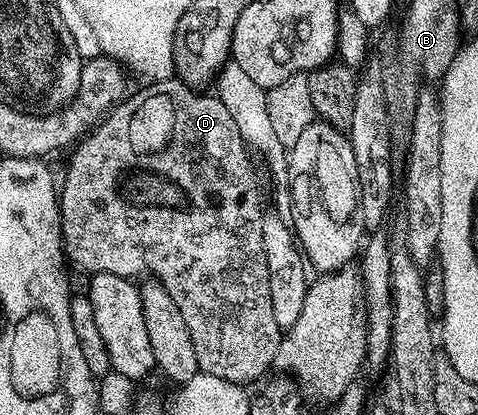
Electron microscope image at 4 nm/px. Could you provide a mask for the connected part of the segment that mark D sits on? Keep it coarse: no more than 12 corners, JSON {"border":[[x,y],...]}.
{"border":[[146,84],[73,147],[62,245],[151,270],[201,373],[275,365],[225,101]]}

